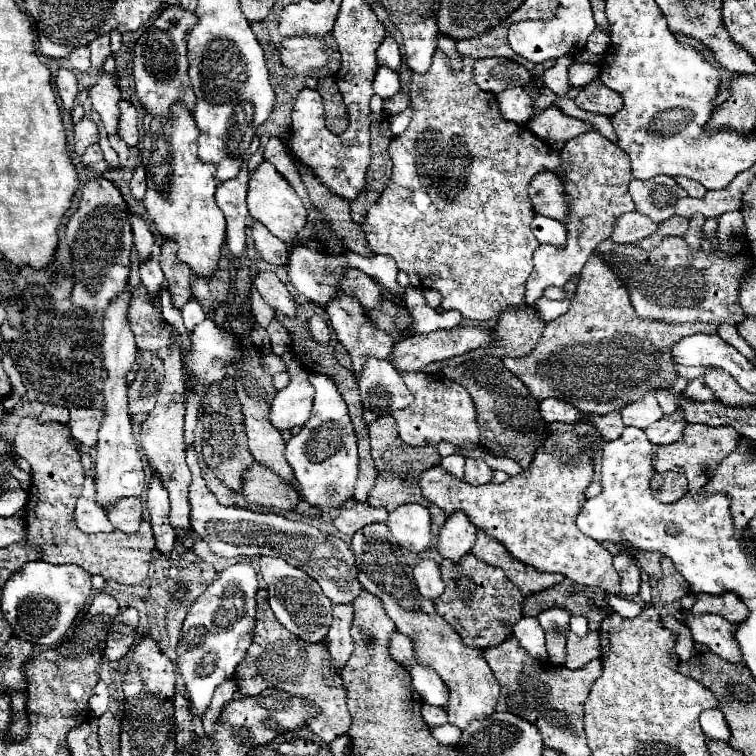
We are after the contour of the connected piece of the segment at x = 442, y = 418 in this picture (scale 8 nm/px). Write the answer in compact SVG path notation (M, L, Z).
M402 373L404 383L414 393L414 403L402 411L394 411L392 417L396 419L398 433L404 443L408 445L436 445L440 441L448 441L460 445L464 449L476 449L480 445L480 427L476 421L476 409L472 403L470 393L450 381L442 373Z

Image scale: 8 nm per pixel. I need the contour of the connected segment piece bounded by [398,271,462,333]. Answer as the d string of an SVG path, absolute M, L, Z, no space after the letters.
M398 273L398 283L410 291L410 315L414 319L412 323L412 333L430 333L430 331L438 331L438 329L452 329L458 327L462 321L462 315L458 315L458 311L442 311L438 313L436 309L432 309L426 299L422 289L414 289L410 287L408 275L406 273Z

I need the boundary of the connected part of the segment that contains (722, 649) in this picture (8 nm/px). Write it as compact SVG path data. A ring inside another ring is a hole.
M682 611L682 619L696 643L708 645L730 663L742 663L742 651L738 651L738 643L734 643L734 625L730 621L720 615L690 617L686 611Z

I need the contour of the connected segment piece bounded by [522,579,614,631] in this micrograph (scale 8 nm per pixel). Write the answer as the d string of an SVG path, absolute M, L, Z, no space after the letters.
M564 579L542 593L526 597L522 613L526 617L538 617L548 607L562 607L572 615L586 617L590 631L600 631L602 619L614 613L614 609L606 603L604 591L598 587L582 587L570 579Z

